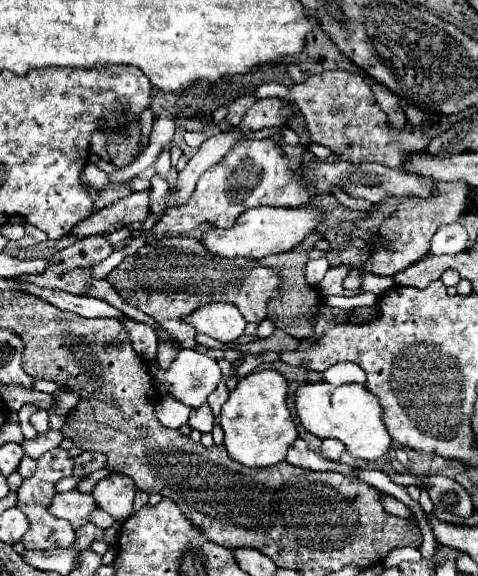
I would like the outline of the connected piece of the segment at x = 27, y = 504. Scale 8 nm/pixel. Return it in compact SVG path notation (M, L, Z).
M54 447L38 459L36 473L24 479L24 483L20 485L16 507L30 519L30 527L22 537L26 549L56 549L56 547L70 547L74 543L74 529L70 527L70 523L66 523L66 519L58 519L50 515L48 511L50 499L54 499L56 495L56 483L64 477L70 477L72 471L74 471L74 457L70 455L70 451L62 447Z

